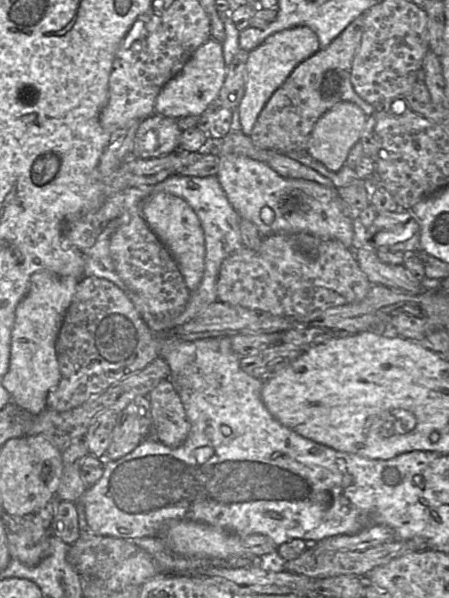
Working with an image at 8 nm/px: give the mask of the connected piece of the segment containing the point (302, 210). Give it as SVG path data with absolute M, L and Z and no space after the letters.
M226 154L218 157L219 169L216 177L228 201L241 219L246 219L256 226L262 237L277 233L306 232L322 239L338 240L350 249L353 247L356 221L350 217L348 208L338 194L338 188L310 180L285 178L267 164L243 155Z

